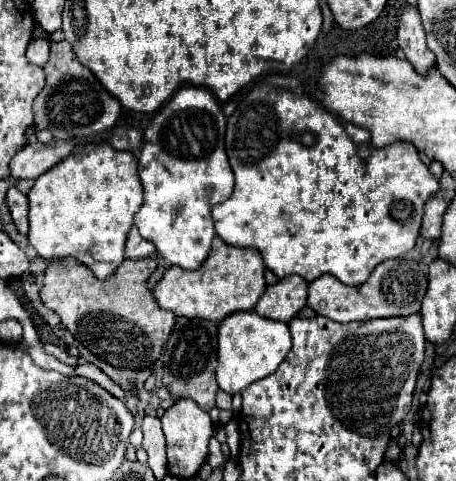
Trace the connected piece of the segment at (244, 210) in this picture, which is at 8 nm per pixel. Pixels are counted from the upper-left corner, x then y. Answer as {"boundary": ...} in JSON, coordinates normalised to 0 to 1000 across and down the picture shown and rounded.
{"boundary":[[[568,175],[559,179],[520,220],[520,229],[502,241],[498,249],[498,279],[493,279],[493,304],[498,304],[498,324],[515,362],[515,391],[511,403],[463,432],[467,462],[471,462],[471,482],[489,495],[489,503],[524,516],[559,516],[572,524],[581,553],[607,574],[625,578],[638,570],[656,570],[673,586],[686,586],[691,578],[708,570],[730,570],[761,595],[787,595],[796,590],[818,557],[853,536],[875,536],[888,524],[897,524],[919,491],[919,470],[923,470],[923,449],[928,449],[928,424],[954,395],[963,395],[963,374],[941,358],[941,349],[919,333],[919,320],[901,295],[862,295],[844,308],[822,308],[814,304],[809,274],[757,254],[752,245],[708,229],[695,212],[686,212],[678,200],[651,200],[638,187],[621,187],[594,175]]]}

